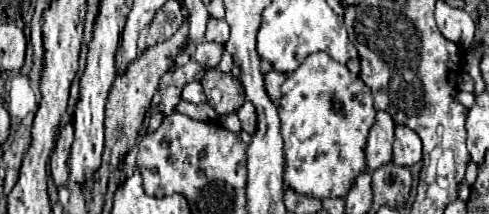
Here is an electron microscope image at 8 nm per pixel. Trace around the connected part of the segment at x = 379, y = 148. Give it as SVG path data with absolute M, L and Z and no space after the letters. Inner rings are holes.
M376 111L376 123L370 129L366 143L366 163L374 171L380 165L392 159L392 139L394 139L394 121L386 111Z

